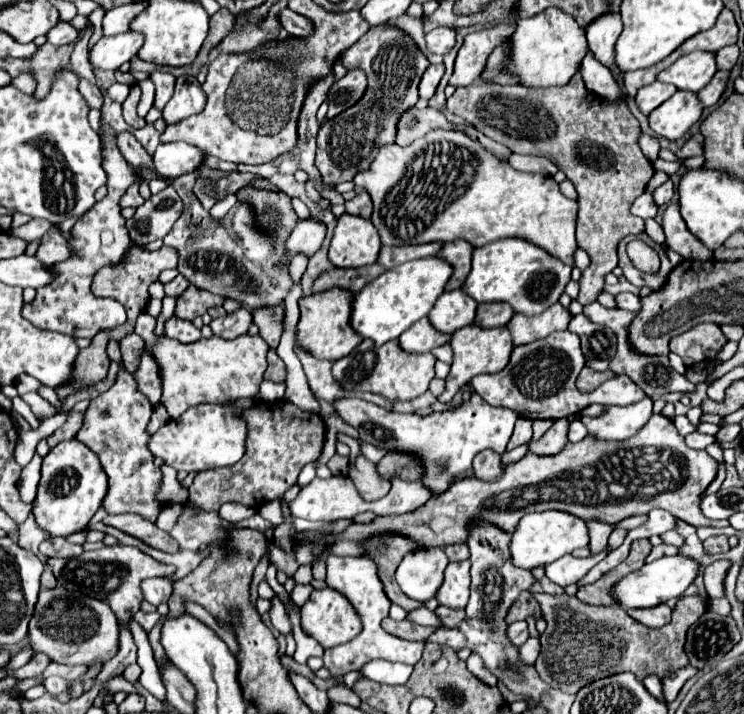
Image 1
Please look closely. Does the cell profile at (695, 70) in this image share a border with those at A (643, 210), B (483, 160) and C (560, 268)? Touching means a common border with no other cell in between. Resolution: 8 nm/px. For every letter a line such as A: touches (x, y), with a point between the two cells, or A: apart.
A: apart
B: apart
C: apart

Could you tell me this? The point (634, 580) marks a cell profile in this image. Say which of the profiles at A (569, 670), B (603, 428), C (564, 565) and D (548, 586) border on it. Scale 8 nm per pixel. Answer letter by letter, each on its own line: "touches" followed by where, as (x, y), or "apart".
A: touches (621, 606)
B: apart
C: apart
D: apart

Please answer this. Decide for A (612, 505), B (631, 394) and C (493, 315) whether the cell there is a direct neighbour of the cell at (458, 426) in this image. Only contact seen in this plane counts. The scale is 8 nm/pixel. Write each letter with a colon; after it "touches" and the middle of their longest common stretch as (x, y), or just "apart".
A: touches (445, 490)
B: touches (496, 405)
C: apart

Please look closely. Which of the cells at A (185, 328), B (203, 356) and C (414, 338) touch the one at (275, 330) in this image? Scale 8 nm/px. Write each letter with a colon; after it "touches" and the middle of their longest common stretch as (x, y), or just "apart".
A: apart
B: touches (265, 341)
C: apart

